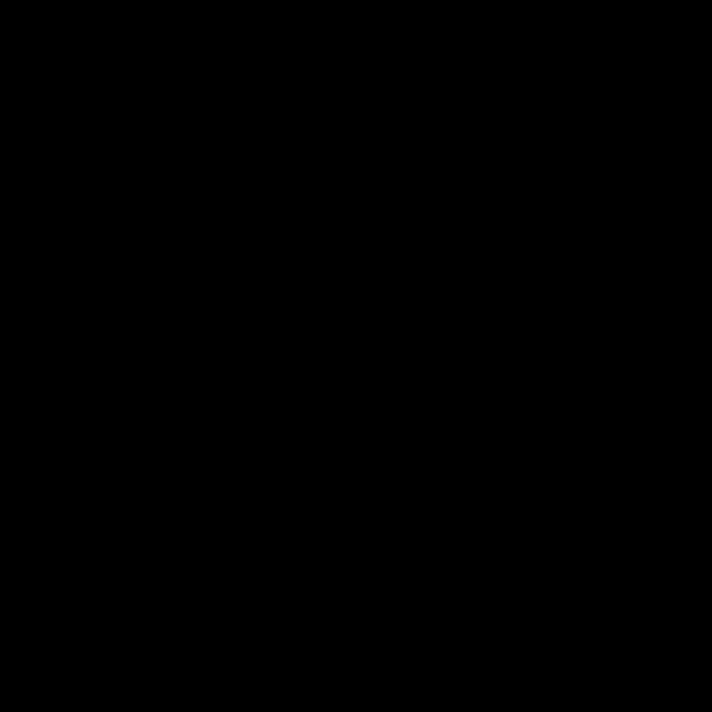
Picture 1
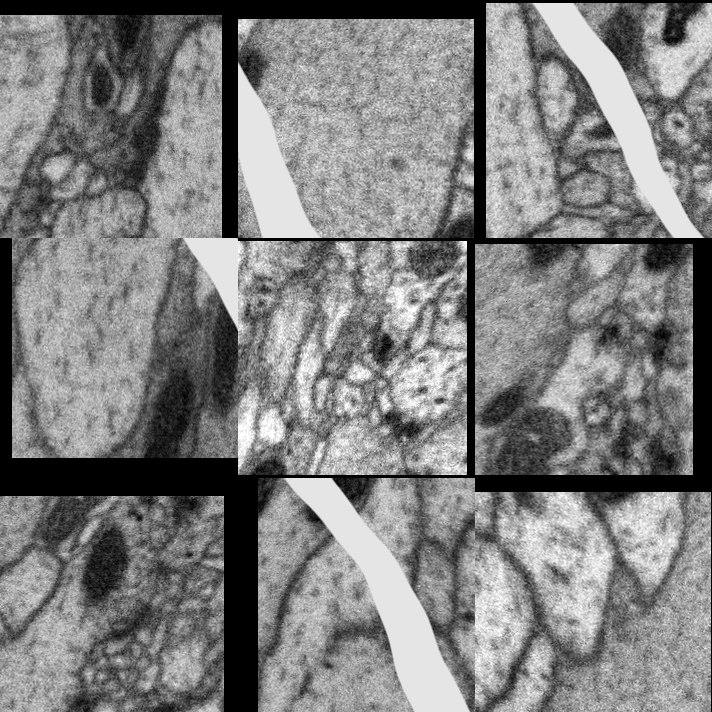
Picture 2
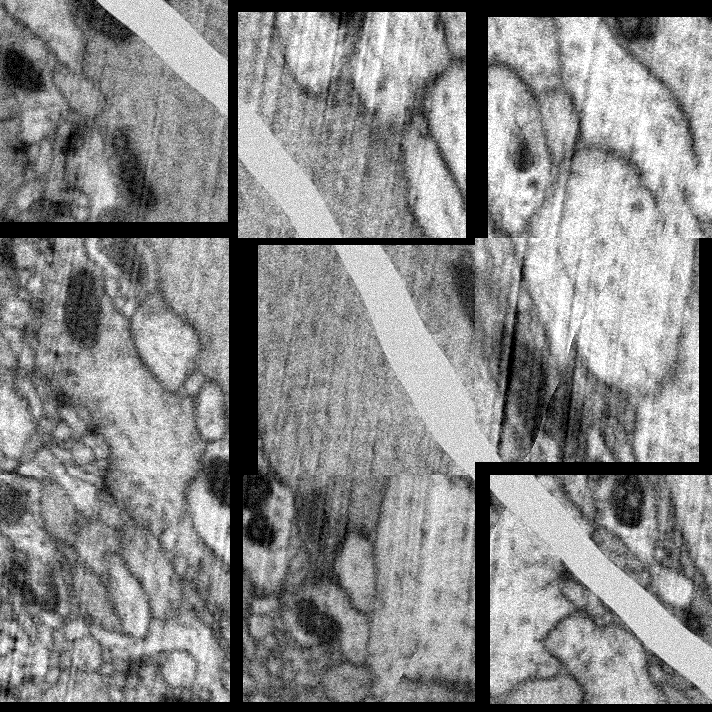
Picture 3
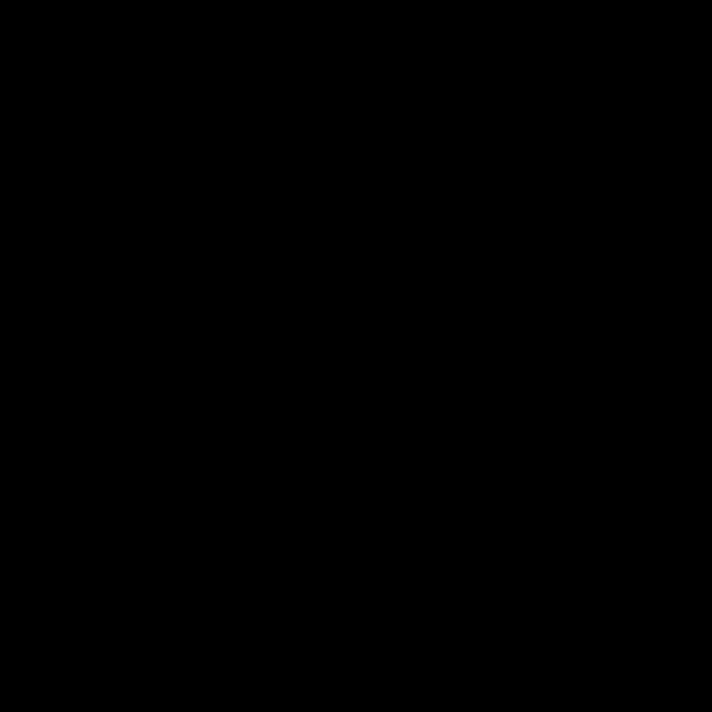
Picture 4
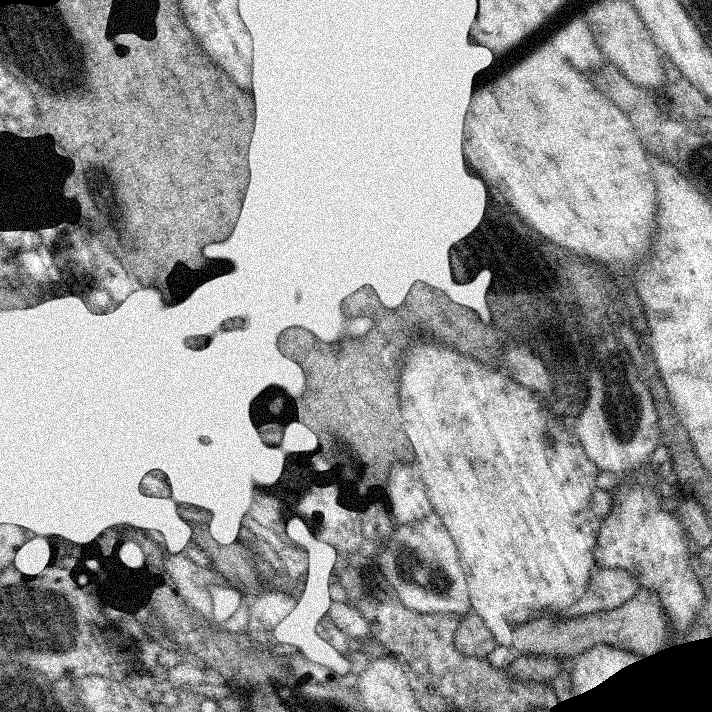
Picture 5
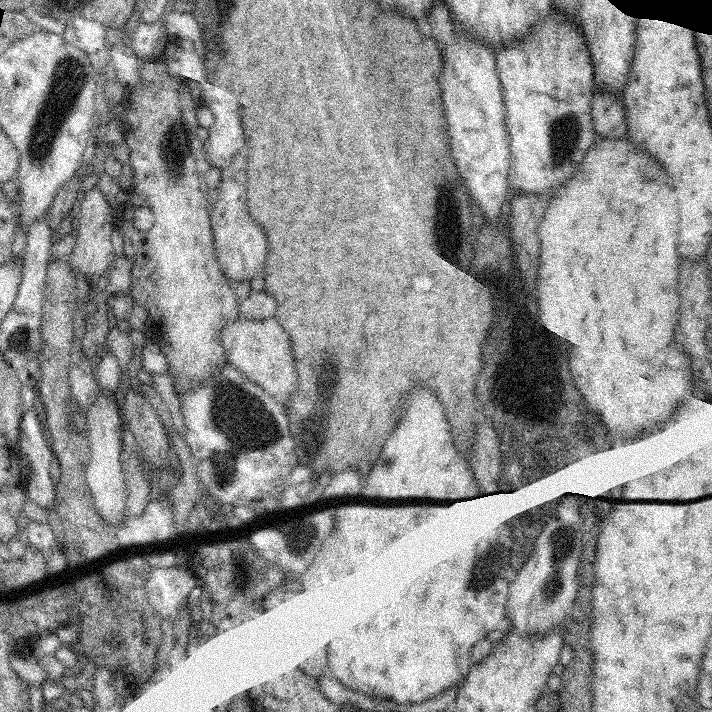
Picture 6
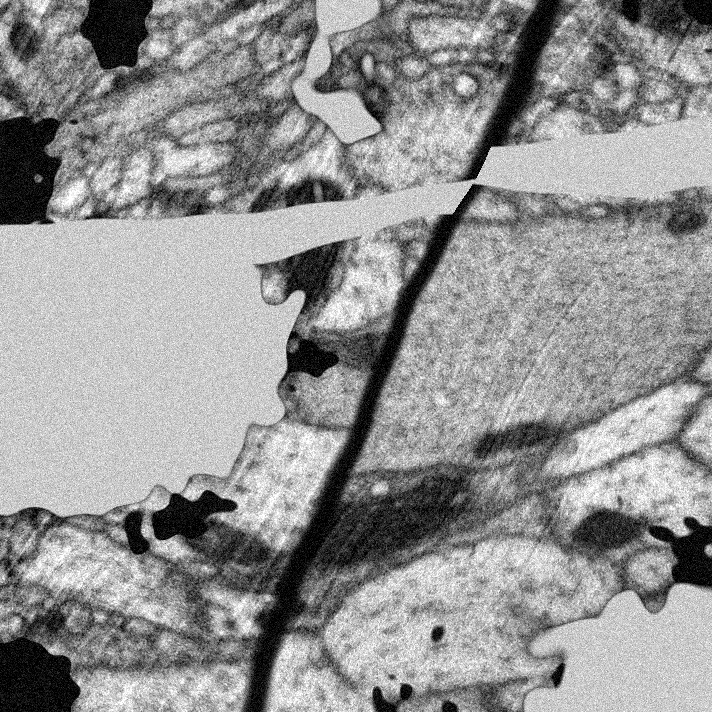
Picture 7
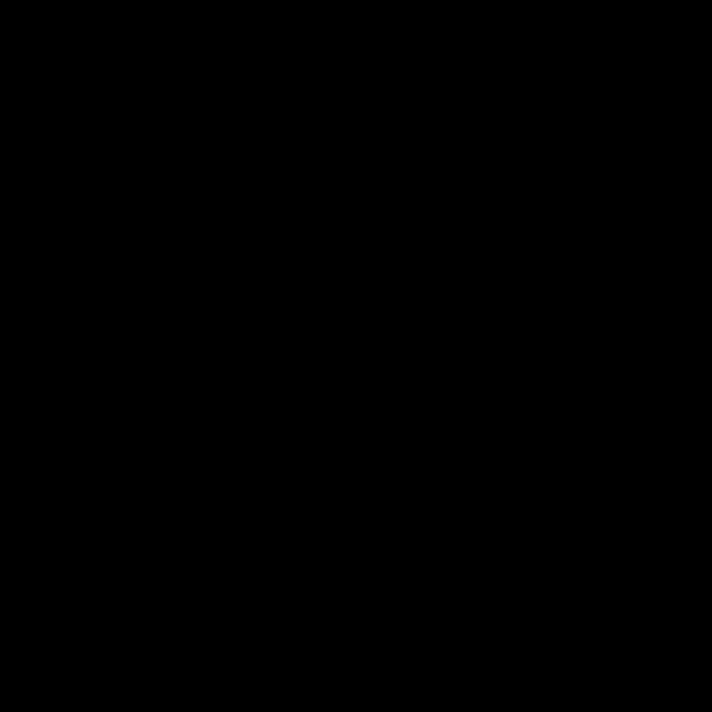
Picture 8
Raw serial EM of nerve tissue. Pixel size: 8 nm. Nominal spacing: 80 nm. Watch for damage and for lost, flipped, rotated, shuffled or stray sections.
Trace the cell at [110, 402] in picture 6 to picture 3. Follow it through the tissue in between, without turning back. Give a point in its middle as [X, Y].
[134, 612]

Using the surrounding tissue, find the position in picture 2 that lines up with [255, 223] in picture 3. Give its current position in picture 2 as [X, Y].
[684, 687]

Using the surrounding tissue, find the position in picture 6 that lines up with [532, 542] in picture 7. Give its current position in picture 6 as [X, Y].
[557, 191]

